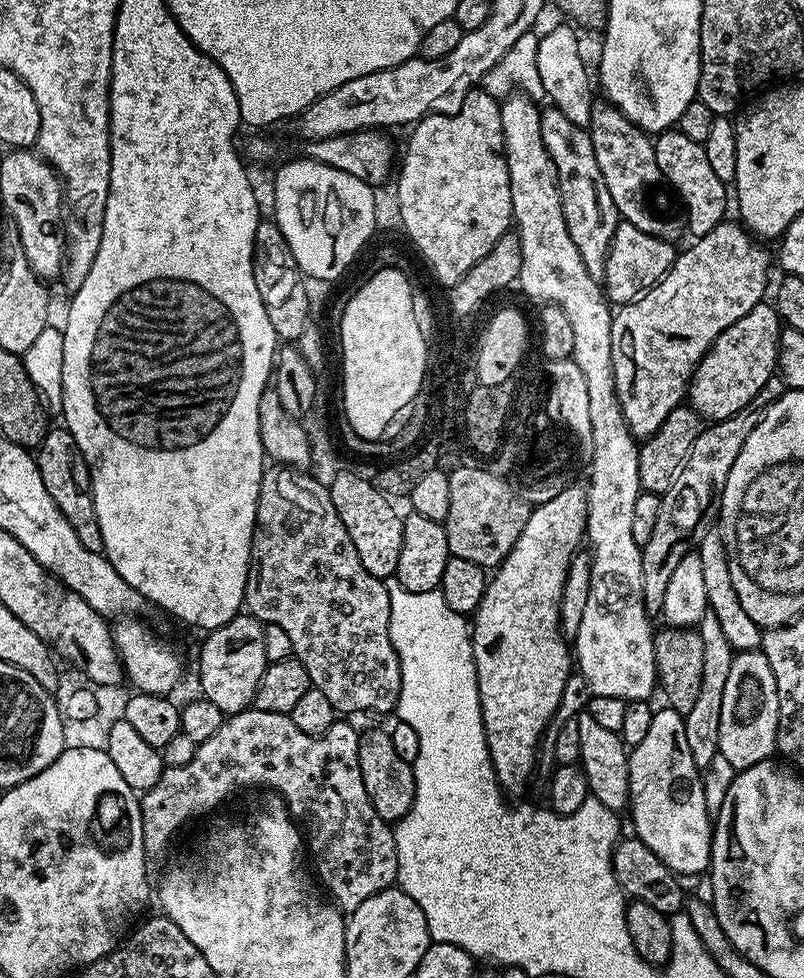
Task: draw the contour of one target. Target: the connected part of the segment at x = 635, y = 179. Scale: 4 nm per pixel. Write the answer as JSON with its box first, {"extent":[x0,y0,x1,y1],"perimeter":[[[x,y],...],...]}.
{"extent":[587,102,682,242],"perimeter":[[[607,102],[593,103],[587,129],[594,146],[594,158],[598,158],[598,170],[602,170],[602,178],[606,178],[606,190],[610,190],[610,198],[614,198],[614,206],[620,211],[621,217],[638,226],[638,230],[646,230],[646,234],[656,236],[659,240],[676,242],[680,228],[682,232],[681,221],[655,220],[644,201],[648,196],[648,187],[662,180],[653,137]]]}

